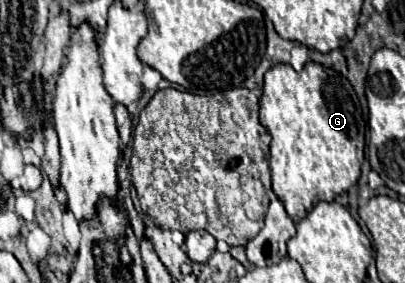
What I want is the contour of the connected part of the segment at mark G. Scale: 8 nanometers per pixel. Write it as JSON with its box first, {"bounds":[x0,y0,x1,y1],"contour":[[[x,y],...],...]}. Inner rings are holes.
{"bounds":[261,63,365,221],"contour":[[[307,63],[301,73],[279,65],[265,73],[261,125],[271,135],[273,191],[293,221],[303,219],[319,201],[331,203],[359,181],[365,160],[365,121],[351,83],[337,71]]]}

